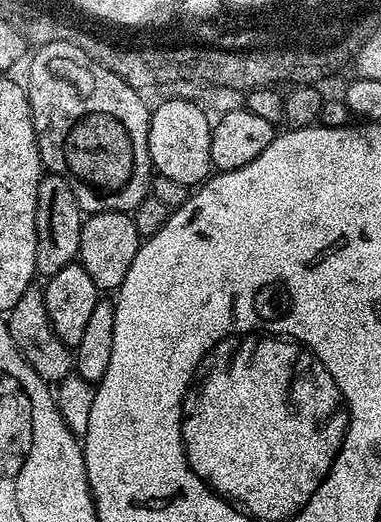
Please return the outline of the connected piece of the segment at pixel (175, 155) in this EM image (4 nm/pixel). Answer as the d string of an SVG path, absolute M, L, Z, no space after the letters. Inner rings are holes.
M169 98L156 107L152 107L149 116L149 160L152 169L160 177L175 180L179 184L193 188L206 181L211 174L211 118L199 107L185 98Z

